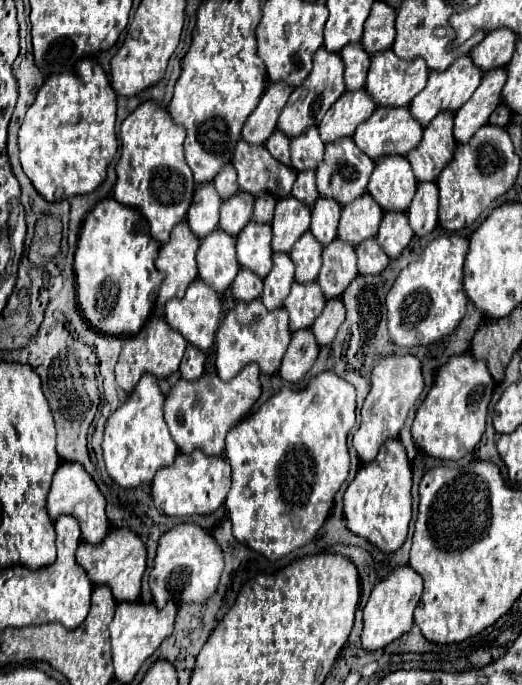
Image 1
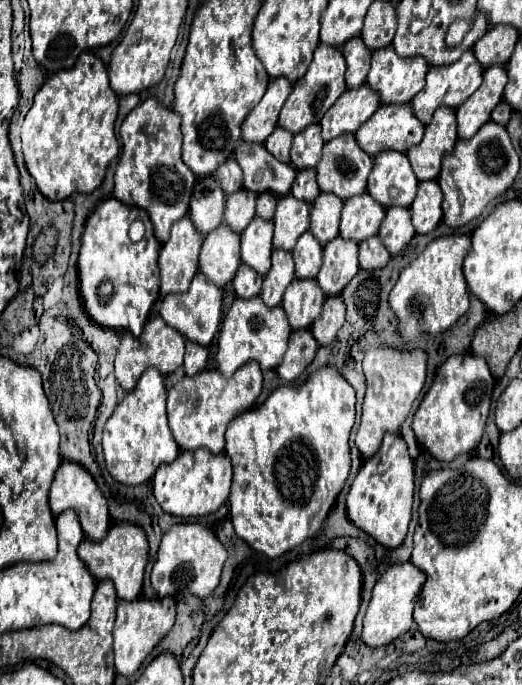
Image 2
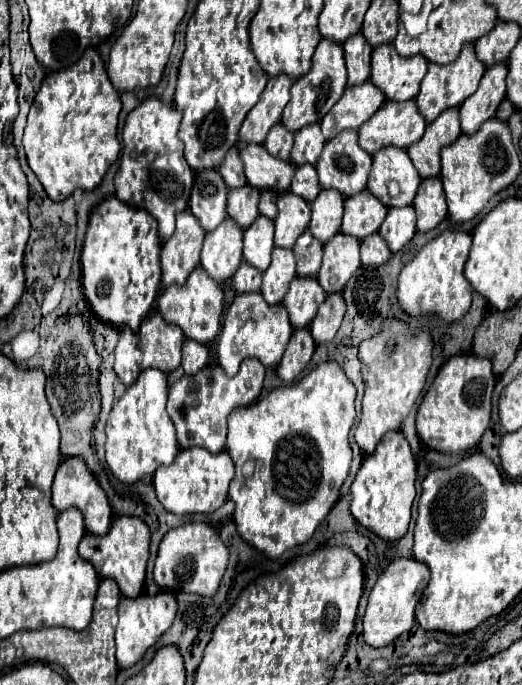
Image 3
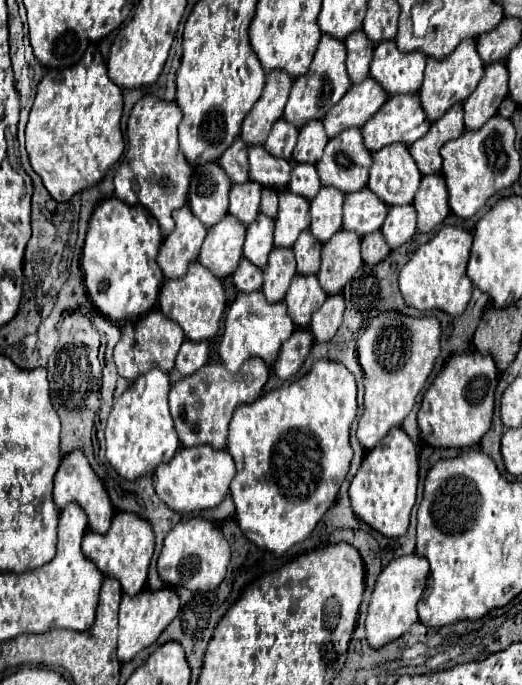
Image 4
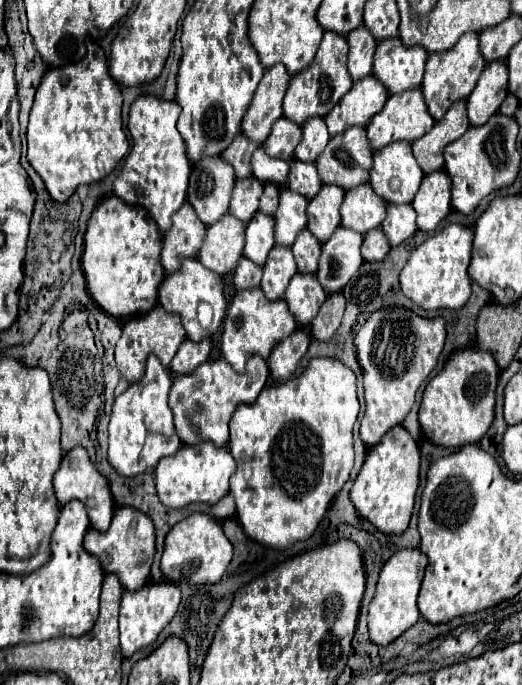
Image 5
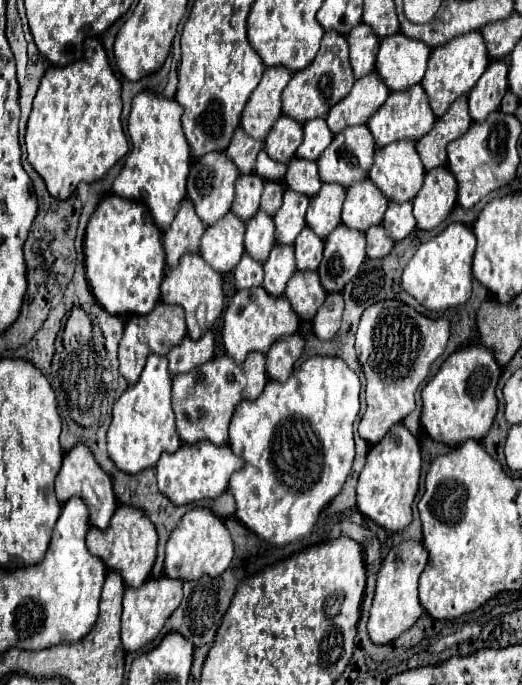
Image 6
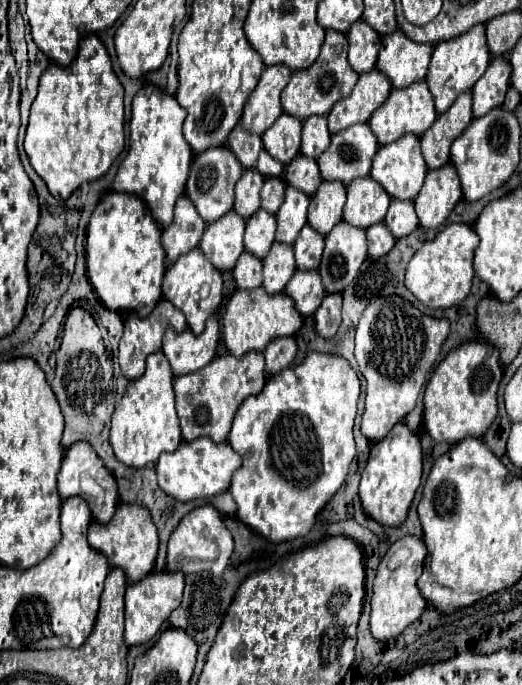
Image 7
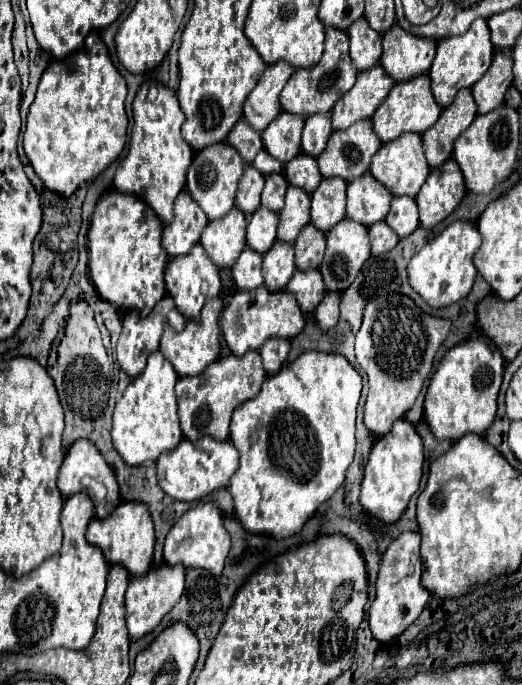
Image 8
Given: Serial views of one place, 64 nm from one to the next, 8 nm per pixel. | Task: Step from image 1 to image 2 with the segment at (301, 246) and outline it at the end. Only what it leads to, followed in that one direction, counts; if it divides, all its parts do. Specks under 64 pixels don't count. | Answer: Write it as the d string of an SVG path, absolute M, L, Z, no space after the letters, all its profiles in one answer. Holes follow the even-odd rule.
M304 232L298 238L292 256L296 262L296 278L314 278L322 264L322 244L312 236L312 232Z

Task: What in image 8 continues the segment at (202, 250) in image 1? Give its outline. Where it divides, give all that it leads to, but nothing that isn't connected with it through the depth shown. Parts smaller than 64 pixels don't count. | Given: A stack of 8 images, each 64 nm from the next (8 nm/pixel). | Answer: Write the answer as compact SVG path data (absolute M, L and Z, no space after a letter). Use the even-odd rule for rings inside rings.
M232 208L224 218L206 224L200 244L218 268L232 268L240 252L246 248L246 218Z

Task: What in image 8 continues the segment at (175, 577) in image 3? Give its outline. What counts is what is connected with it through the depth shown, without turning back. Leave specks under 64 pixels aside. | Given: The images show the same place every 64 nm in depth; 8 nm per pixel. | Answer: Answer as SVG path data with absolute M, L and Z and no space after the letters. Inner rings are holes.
M204 502L190 508L168 532L164 542L166 564L182 564L186 568L204 568L212 574L220 574L230 550L230 536L222 526L222 512L214 502Z

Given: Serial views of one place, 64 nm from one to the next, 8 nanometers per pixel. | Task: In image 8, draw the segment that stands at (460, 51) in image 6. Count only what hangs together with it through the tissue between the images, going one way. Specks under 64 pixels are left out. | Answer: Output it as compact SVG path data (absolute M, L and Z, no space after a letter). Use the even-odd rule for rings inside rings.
M476 20L476 24L472 24L472 28L464 36L452 36L452 38L448 36L448 40L440 40L436 58L428 72L432 80L432 92L434 92L438 106L446 108L454 100L460 88L470 88L472 84L476 84L480 76L484 76L484 72L488 70L492 56L494 56L494 46L490 40L488 20Z

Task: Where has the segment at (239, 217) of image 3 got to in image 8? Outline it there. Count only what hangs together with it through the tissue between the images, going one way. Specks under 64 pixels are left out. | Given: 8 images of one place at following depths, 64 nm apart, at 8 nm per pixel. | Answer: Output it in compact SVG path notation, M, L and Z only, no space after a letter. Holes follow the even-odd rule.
M248 164L244 168L244 174L238 184L238 194L236 194L236 208L242 210L246 218L250 218L252 212L260 206L262 190L264 190L264 176Z

